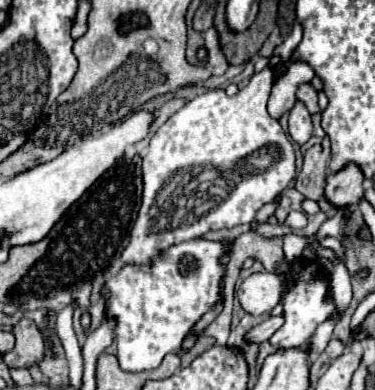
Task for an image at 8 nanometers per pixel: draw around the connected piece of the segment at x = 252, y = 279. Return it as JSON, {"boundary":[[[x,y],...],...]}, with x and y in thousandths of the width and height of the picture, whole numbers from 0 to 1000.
{"boundary":[[[717,695],[675,700],[664,705],[632,756],[643,772],[643,787],[669,808],[701,808],[717,803],[749,767],[749,710]]]}

